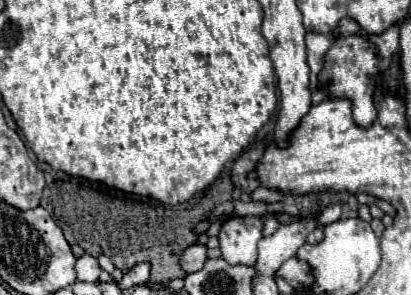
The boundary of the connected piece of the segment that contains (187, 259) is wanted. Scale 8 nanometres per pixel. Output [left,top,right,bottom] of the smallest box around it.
[180,245,208,273]

